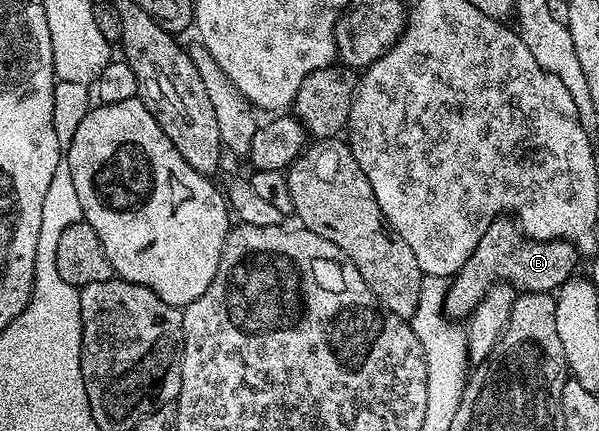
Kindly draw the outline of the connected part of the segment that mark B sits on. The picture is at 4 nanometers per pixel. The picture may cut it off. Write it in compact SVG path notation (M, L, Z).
M501 217L493 221L490 229L482 233L482 241L470 253L462 269L451 276L448 291L444 294L444 309L449 316L467 316L478 305L478 301L496 283L511 283L517 292L555 292L577 274L578 252L565 239L538 241L530 239L520 230L515 218Z

